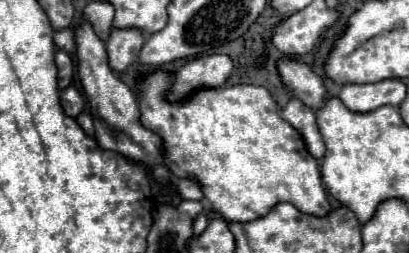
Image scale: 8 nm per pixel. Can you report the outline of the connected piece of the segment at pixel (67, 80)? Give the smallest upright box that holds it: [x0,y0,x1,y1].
[55,50,73,90]

